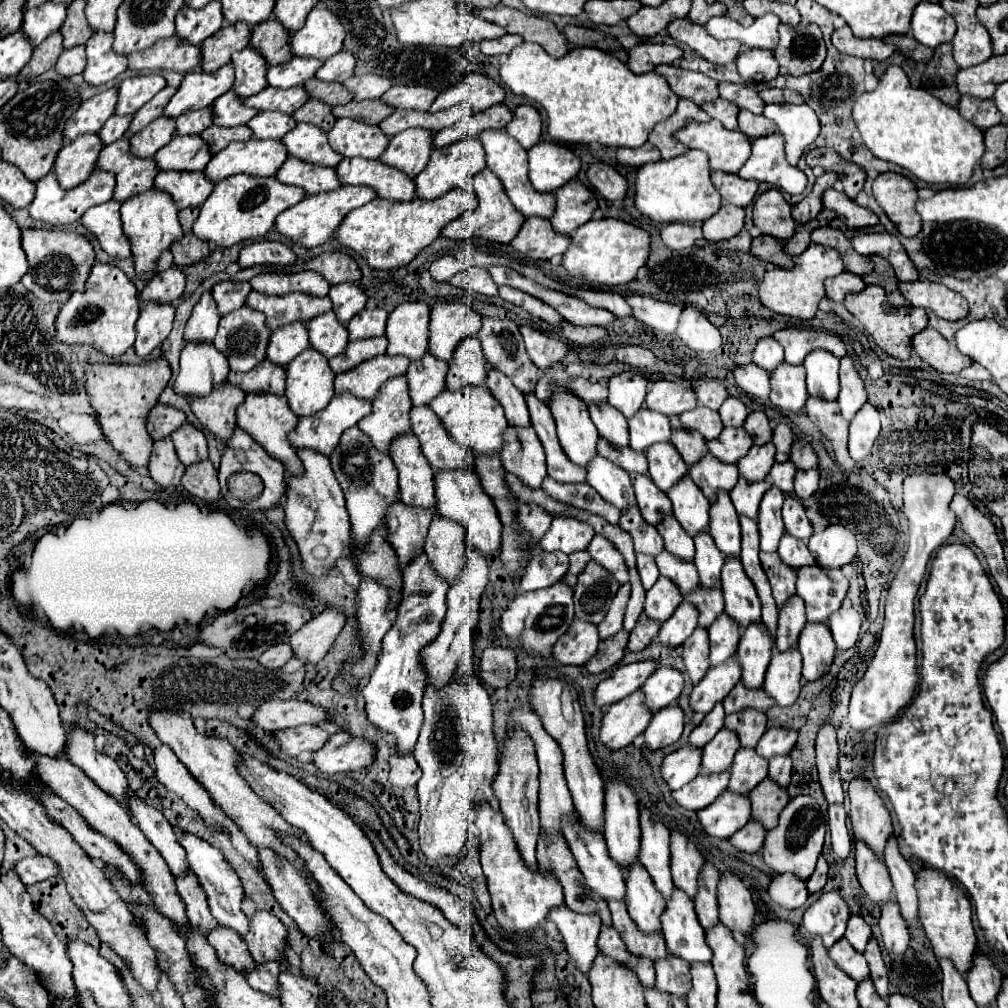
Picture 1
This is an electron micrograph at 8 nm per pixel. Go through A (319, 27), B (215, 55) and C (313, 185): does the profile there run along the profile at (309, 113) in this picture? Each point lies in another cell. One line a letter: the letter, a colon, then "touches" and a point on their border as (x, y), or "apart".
A: apart
B: apart
C: apart

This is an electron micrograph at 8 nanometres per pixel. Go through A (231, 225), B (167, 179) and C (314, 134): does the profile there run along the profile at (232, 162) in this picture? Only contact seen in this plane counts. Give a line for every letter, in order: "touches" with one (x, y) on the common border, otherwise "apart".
A: touches (246, 173)
B: touches (208, 177)
C: touches (285, 146)

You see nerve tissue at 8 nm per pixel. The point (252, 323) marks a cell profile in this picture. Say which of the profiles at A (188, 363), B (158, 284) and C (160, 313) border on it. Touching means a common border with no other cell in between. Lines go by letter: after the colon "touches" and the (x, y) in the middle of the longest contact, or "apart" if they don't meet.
A: touches (223, 354)
B: apart
C: apart

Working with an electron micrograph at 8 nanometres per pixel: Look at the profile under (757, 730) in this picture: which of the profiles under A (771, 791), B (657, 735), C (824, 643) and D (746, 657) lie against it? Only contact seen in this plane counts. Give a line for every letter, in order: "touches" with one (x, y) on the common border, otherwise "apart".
A: apart
B: apart
C: apart
D: apart

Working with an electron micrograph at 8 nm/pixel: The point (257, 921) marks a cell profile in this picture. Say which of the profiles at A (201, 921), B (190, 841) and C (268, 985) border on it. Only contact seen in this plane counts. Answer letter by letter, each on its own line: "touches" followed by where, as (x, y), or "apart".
A: apart
B: touches (247, 928)
C: touches (264, 960)

